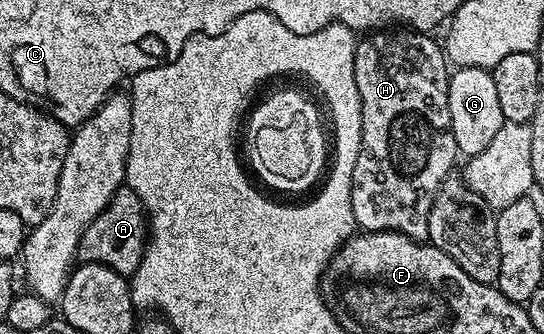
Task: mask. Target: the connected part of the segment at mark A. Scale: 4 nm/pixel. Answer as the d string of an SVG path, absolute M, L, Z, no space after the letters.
M125 186L116 191L106 210L102 210L102 214L98 214L94 222L90 222L86 234L82 234L78 256L81 261L105 264L119 276L131 278L134 270L138 270L138 262L142 262L149 235L148 213L144 211L138 194Z

